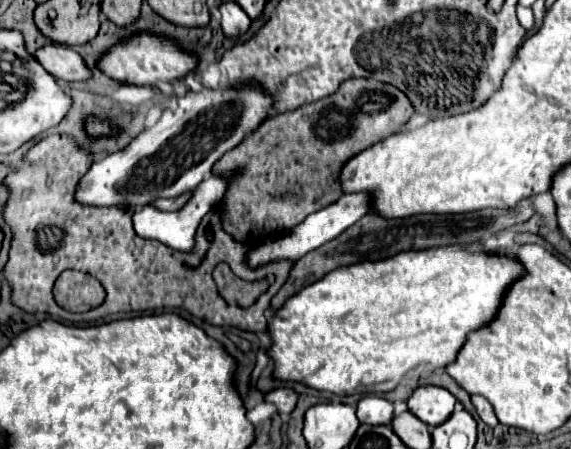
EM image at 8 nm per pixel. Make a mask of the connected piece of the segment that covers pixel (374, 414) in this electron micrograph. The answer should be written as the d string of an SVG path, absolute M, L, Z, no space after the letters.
M363 396L357 404L357 416L363 424L391 424L393 420L393 402L381 396Z

